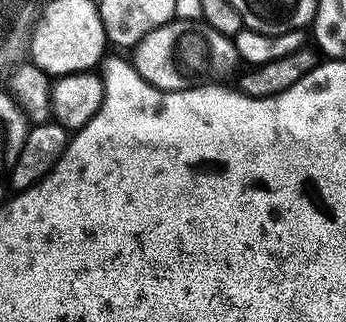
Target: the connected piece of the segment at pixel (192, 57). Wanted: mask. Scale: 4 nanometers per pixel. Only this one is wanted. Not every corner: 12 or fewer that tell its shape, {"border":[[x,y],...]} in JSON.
{"border":[[175,20],[133,47],[161,90],[221,83],[240,62],[201,20]]}

